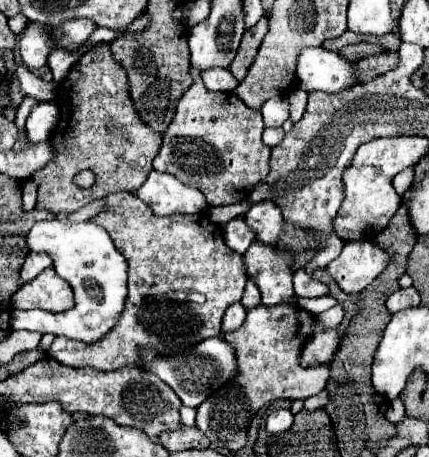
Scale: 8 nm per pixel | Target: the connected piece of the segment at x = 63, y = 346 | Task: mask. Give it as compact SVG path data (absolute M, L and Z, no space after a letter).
M114 193L106 197L106 203L108 209L92 219L108 231L116 249L128 261L128 297L124 311L120 313L116 327L110 329L106 337L94 341L94 345L86 345L68 337L56 337L46 351L48 357L68 367L94 367L98 371L114 371L126 365L144 369L144 361L140 357L140 351L144 349L160 355L170 355L182 349L190 349L208 337L218 337L226 309L242 299L246 285L242 255L226 247L222 239L222 229L214 225L206 217L206 213L156 217L150 207L146 207L134 193Z

